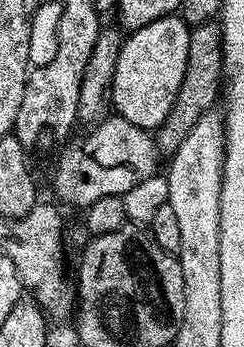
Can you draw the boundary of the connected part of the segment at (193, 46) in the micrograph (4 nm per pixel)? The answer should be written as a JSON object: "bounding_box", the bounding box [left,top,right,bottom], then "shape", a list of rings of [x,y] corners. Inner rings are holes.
{"bounding_box":[153,22,223,158],"shape":[[[214,22],[193,25],[188,38],[188,66],[184,66],[184,82],[180,82],[180,90],[176,94],[176,102],[172,106],[168,118],[164,118],[164,122],[153,133],[154,146],[163,157],[169,158],[176,150],[180,150],[180,142],[184,142],[184,138],[188,138],[188,130],[192,130],[192,126],[196,126],[196,122],[200,122],[200,118],[205,112],[211,111],[215,107],[214,99],[217,96],[219,99],[220,85],[223,80],[221,27]]]}

